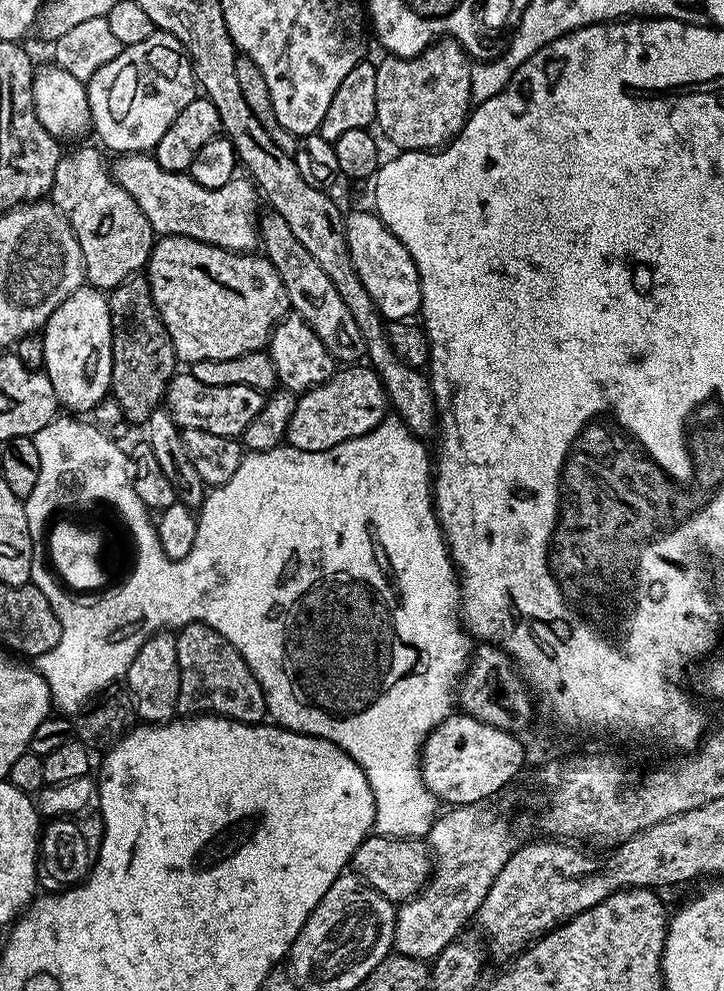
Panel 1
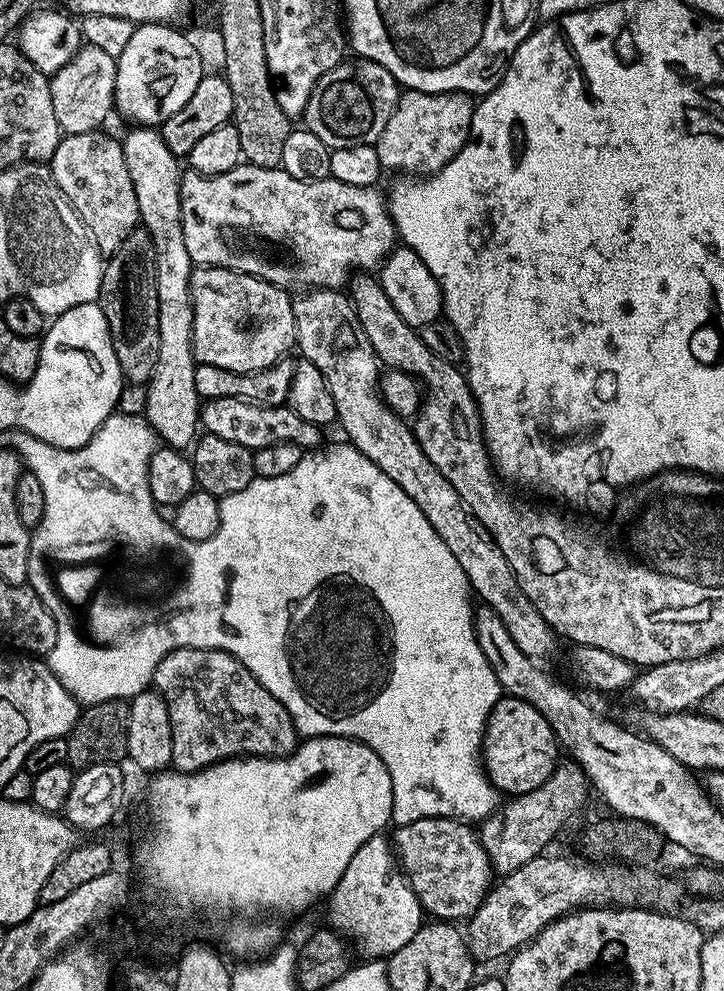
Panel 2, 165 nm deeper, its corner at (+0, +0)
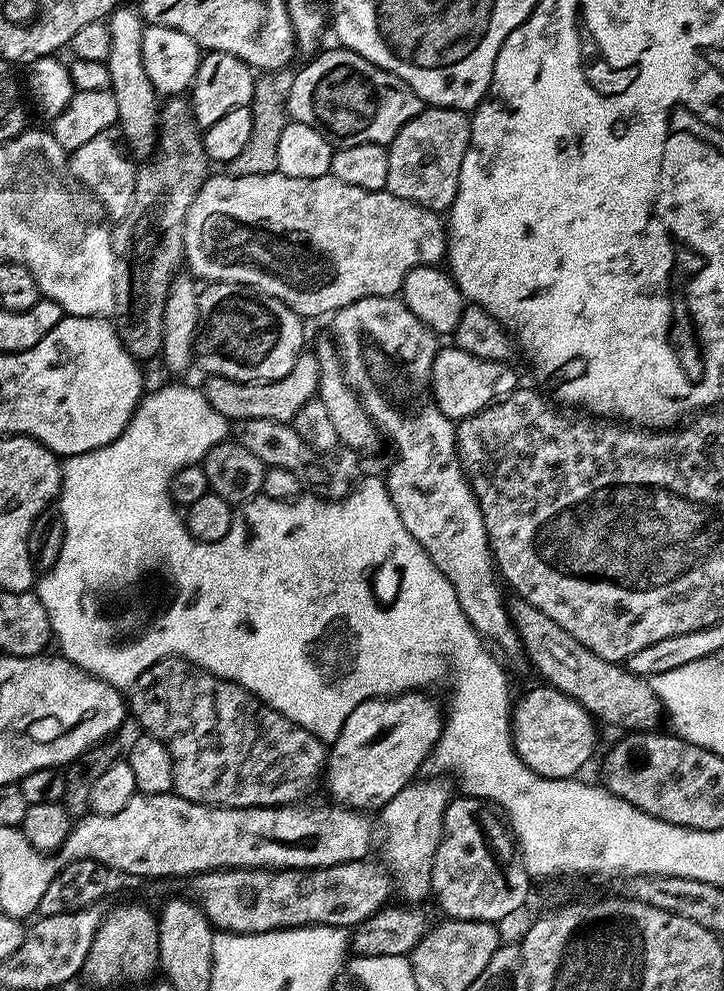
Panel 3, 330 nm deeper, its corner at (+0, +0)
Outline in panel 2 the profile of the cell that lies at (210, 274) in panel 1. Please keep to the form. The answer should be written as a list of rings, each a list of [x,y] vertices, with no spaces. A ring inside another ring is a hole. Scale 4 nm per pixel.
[[[196,266],[190,278],[190,294],[194,310],[192,353],[197,364],[257,372],[293,351],[296,342],[293,297],[277,284],[229,268]]]

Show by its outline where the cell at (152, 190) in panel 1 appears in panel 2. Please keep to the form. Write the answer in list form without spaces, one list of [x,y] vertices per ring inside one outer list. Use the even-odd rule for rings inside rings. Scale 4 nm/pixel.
[[[241,162],[234,170],[230,170],[226,174],[218,174],[217,176],[201,176],[199,172],[193,172],[191,170],[185,171],[183,173],[182,179],[180,181],[180,201],[182,202],[182,234],[186,234],[186,250],[190,250],[190,258],[192,259],[193,265],[203,266],[206,268],[229,268],[235,272],[244,272],[247,276],[257,276],[260,280],[265,280],[271,284],[277,284],[279,288],[285,290],[304,290],[309,288],[334,288],[337,290],[343,289],[345,285],[349,283],[350,277],[357,270],[376,270],[379,269],[380,265],[384,263],[384,259],[388,257],[388,253],[392,251],[394,245],[398,240],[398,233],[395,224],[392,222],[392,216],[388,212],[388,205],[386,203],[385,197],[380,196],[376,193],[377,189],[375,187],[370,188],[359,188],[358,186],[346,186],[346,182],[338,182],[334,179],[326,180],[299,180],[294,178],[290,174],[286,174],[284,169],[279,168],[263,168],[257,164],[249,164],[247,162]]]

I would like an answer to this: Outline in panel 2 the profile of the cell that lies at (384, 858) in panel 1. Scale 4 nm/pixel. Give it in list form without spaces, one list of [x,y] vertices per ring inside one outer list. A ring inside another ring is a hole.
[[[435,816],[399,825],[395,831],[396,833],[390,836],[390,840],[394,845],[399,867],[414,890],[420,907],[429,917],[440,922],[467,921],[468,917],[474,914],[474,910],[478,910],[478,906],[482,906],[482,902],[488,896],[488,889],[494,883],[494,869],[488,860],[477,829],[471,823],[453,820],[450,816]]]

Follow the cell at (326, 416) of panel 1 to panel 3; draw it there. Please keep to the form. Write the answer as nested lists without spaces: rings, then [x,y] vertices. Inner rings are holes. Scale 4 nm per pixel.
[[[455,346],[441,347],[434,358],[430,385],[438,410],[442,410],[448,420],[459,422],[500,400],[505,400],[518,387],[516,372],[512,366],[502,360],[474,358],[466,354],[466,350]]]

